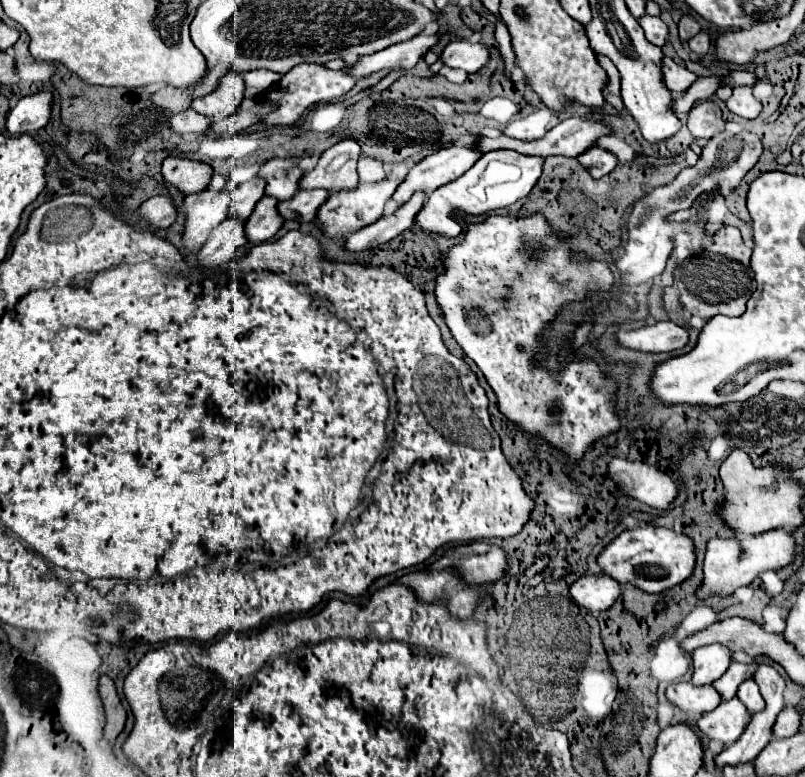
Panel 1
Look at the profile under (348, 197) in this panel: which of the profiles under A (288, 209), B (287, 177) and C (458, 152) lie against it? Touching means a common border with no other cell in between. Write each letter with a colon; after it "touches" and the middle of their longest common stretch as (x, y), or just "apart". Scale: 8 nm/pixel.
A: touches (321, 206)
B: apart
C: touches (397, 188)

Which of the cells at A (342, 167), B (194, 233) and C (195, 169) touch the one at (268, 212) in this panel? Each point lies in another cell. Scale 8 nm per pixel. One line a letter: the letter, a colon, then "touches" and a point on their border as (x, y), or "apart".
A: apart
B: apart
C: apart

